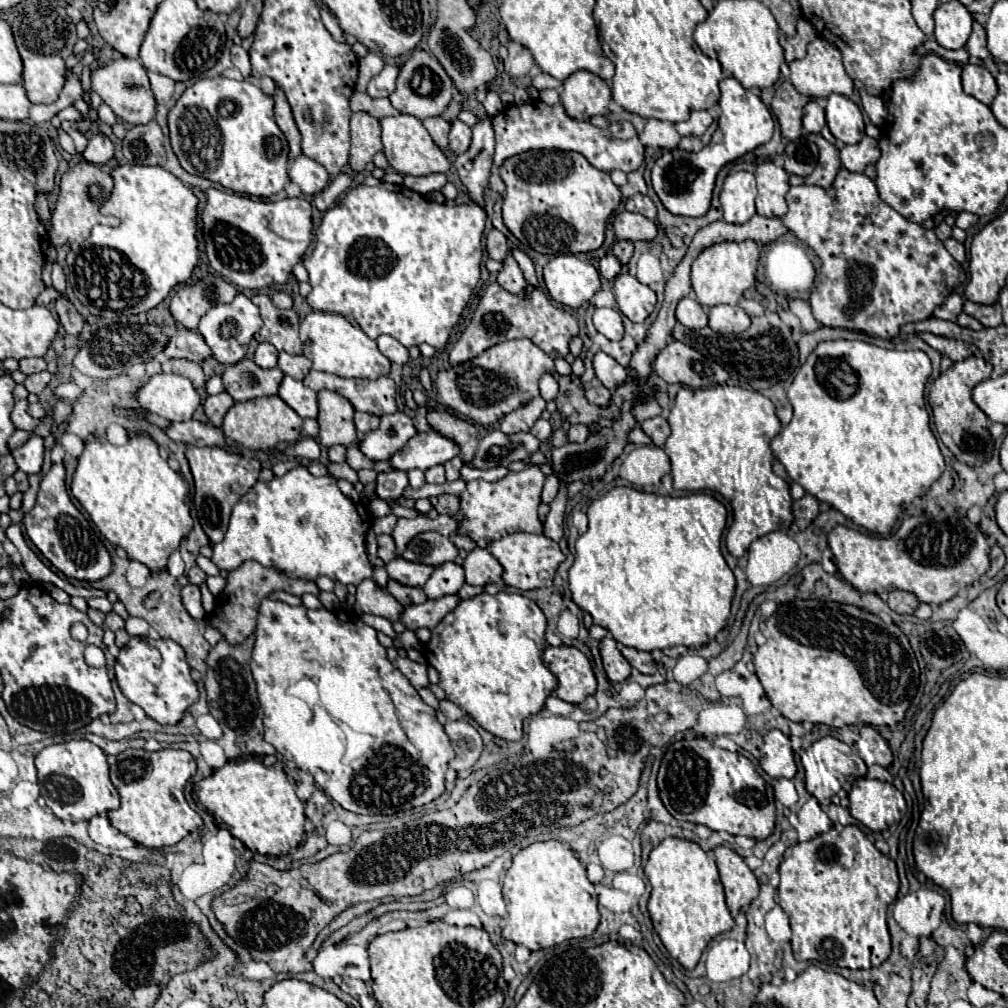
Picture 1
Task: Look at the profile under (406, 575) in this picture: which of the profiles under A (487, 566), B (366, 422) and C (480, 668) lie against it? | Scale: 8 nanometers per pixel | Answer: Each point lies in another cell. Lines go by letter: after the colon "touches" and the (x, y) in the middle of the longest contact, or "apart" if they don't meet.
A: apart
B: apart
C: apart

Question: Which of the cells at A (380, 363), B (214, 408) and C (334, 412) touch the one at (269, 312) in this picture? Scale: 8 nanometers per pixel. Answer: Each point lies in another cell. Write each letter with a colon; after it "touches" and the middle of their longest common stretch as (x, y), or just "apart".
A: touches (299, 337)
B: apart
C: apart

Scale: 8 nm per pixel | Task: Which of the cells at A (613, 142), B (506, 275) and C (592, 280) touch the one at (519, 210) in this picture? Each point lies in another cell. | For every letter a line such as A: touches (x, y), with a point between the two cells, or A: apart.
A: touches (547, 149)
B: apart
C: touches (564, 254)

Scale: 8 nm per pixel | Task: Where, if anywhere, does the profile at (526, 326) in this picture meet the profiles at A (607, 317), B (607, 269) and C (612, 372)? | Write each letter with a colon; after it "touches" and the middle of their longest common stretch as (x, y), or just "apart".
A: apart
B: apart
C: apart

